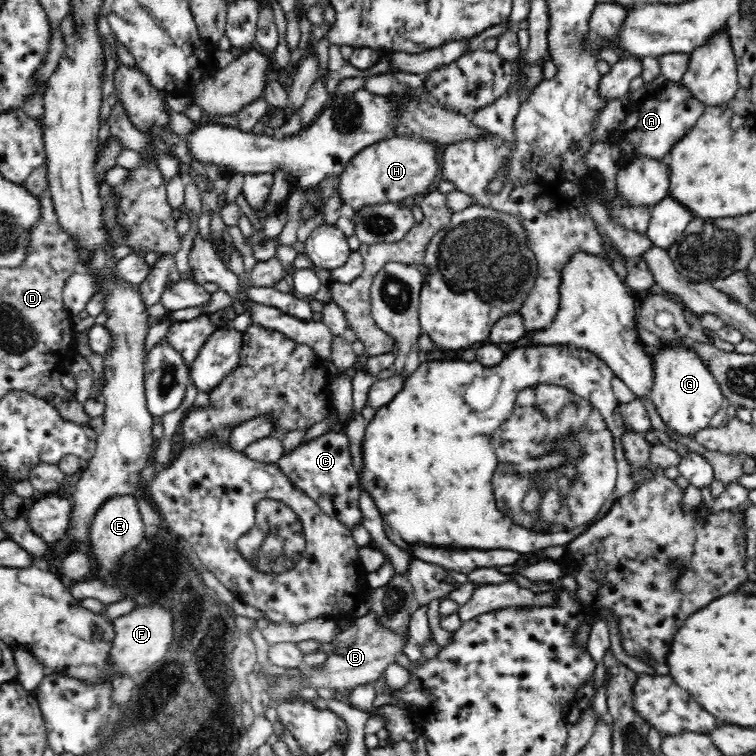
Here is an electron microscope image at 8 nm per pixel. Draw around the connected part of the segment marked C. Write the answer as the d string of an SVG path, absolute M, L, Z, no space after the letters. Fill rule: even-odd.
M324 433L316 440L300 445L291 454L284 454L277 465L290 481L314 499L328 516L334 517L336 521L350 529L362 524L364 515L359 500L360 478L350 461L345 434Z

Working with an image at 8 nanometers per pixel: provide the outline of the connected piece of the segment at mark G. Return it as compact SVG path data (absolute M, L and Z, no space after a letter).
M686 337L672 340L668 346L660 348L653 358L654 370L654 387L650 398L656 405L656 408L662 417L663 421L676 434L693 436L697 430L708 427L708 421L714 414L716 414L722 404L724 398L718 382L714 379L712 372L706 367L702 356L693 348L696 340L694 338Z

